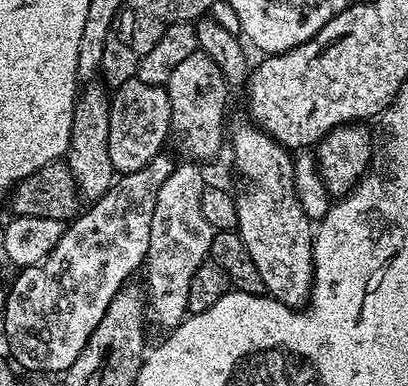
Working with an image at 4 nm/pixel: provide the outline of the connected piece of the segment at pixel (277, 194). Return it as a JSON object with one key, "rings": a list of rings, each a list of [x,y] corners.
{"rings":[[[239,129],[229,137],[229,149],[231,145],[231,153],[240,171],[252,181],[251,190],[240,192],[235,198],[237,232],[257,266],[264,290],[282,305],[303,307],[310,302],[315,282],[313,222],[305,215],[295,194],[292,154],[269,134],[251,129]]]}

